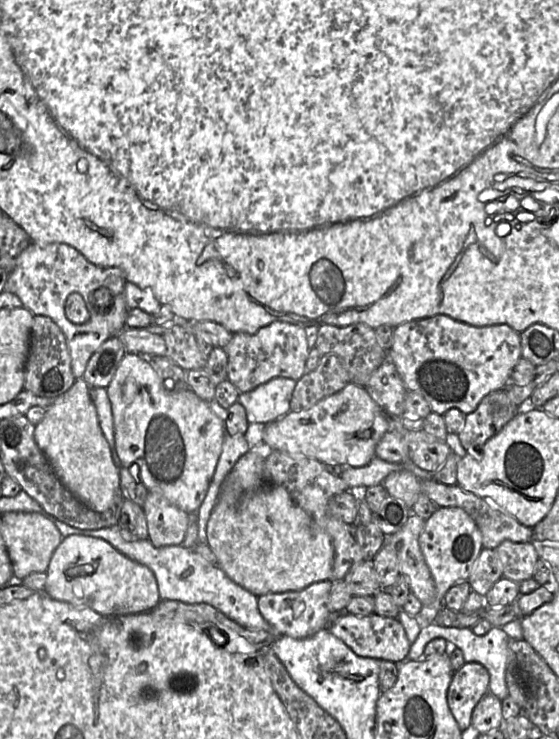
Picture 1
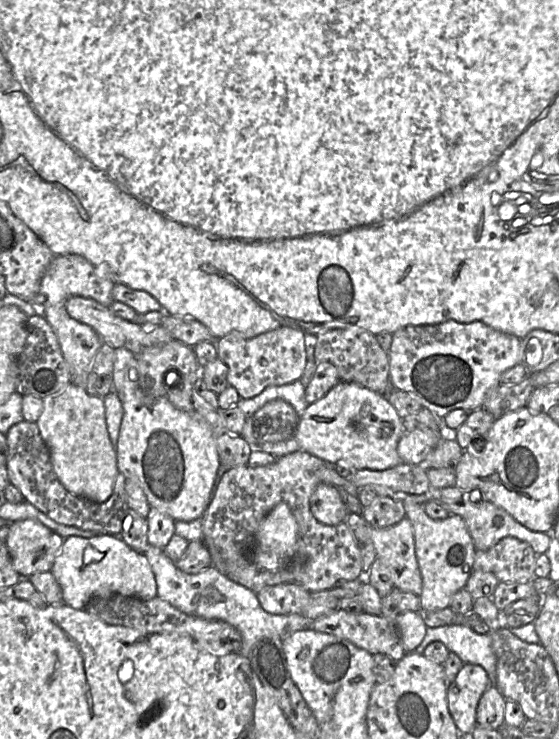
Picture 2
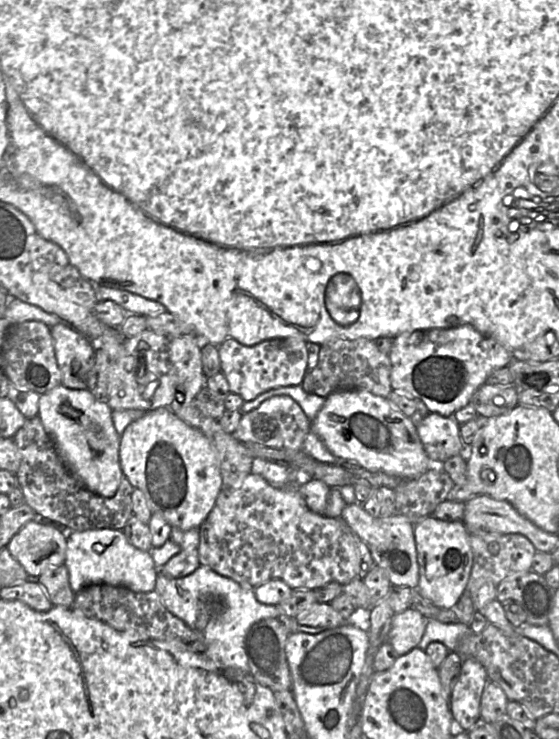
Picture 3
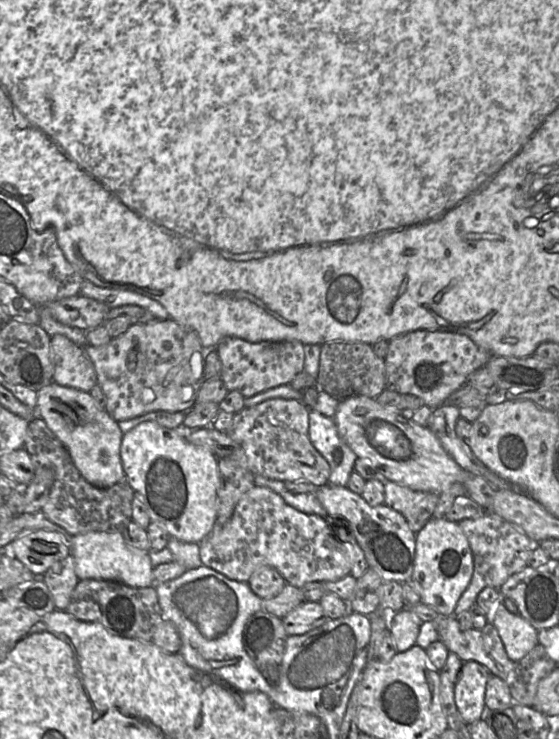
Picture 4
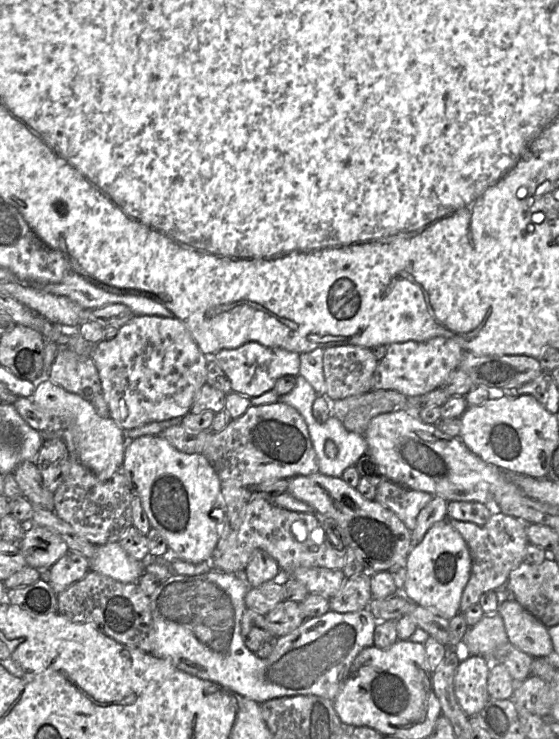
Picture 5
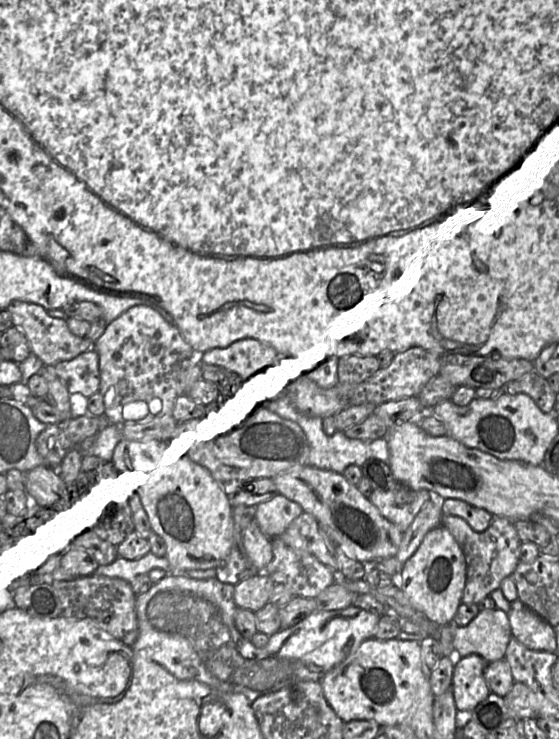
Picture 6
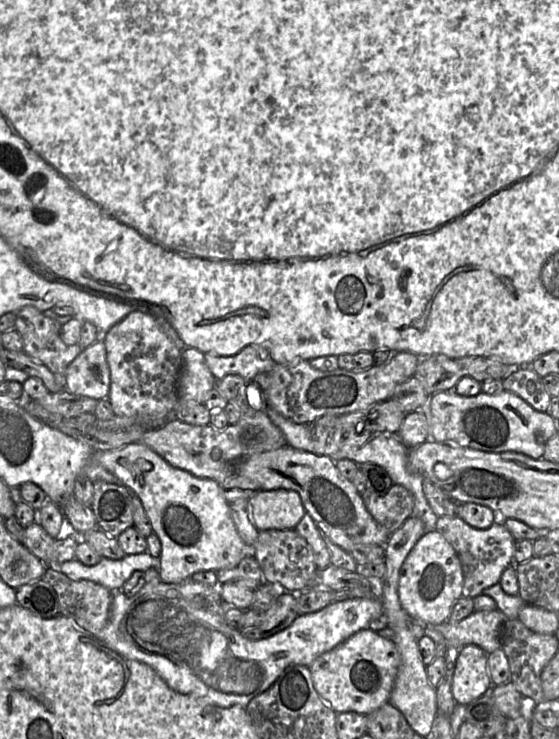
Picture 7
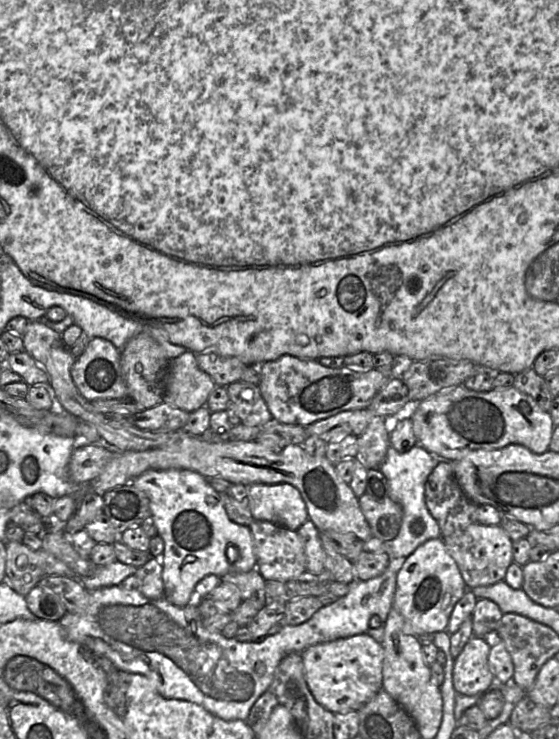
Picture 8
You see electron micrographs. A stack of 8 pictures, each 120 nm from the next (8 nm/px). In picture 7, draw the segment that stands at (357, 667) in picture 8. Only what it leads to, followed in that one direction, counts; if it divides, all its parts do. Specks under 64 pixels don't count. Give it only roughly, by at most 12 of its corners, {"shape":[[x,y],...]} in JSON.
{"shape":[[365,628],[308,668],[333,711],[389,701],[396,644]]}

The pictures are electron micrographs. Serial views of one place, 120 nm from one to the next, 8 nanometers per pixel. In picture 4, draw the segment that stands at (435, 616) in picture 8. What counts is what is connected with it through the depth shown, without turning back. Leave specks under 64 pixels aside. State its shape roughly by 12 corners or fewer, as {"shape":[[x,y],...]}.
{"shape":[[432,517],[415,534],[420,602],[454,614],[474,570],[458,522]]}

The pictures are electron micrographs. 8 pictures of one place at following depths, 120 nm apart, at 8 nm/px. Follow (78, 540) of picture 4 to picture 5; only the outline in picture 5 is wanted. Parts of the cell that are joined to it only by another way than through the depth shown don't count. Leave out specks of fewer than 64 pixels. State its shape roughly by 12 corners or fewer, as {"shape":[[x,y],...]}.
{"shape":[[119,542],[96,546],[91,571],[123,583],[137,582],[142,561]]}

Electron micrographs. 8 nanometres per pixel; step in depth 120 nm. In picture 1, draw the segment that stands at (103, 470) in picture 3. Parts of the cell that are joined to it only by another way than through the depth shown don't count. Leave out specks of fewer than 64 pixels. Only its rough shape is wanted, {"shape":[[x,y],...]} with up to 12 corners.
{"shape":[[84,379],[34,438],[60,482],[104,512],[120,477]]}

